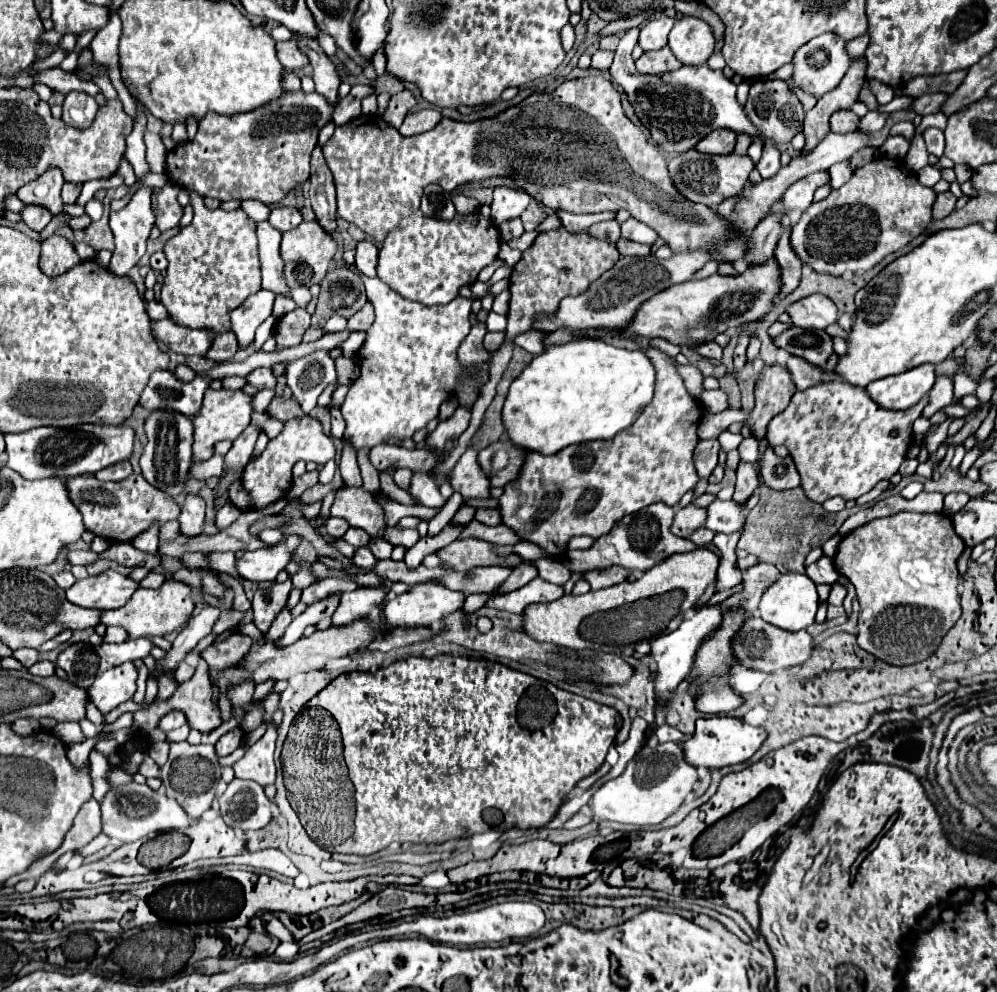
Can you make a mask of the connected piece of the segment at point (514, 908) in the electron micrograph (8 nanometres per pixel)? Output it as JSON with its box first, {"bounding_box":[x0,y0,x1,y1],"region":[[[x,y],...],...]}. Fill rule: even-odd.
{"bounding_box":[396,901,546,945],"region":[[[516,901],[516,903],[498,903],[498,905],[490,905],[482,911],[453,914],[450,917],[437,917],[430,914],[420,915],[414,921],[396,925],[396,937],[406,935],[406,933],[414,933],[414,935],[422,935],[430,941],[452,943],[452,945],[498,943],[502,939],[512,939],[512,937],[530,937],[544,927],[544,921],[546,921],[544,911],[538,905]]]}

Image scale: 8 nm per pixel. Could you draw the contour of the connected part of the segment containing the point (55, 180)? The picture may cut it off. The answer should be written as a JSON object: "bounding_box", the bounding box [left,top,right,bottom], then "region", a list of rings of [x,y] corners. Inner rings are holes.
{"bounding_box":[18,167,66,217],"region":[[[50,167],[42,177],[24,185],[18,191],[18,199],[24,205],[40,205],[40,207],[52,211],[54,217],[66,215],[64,203],[62,203],[62,197],[60,197],[62,185],[64,185],[64,179],[62,179],[60,169]]]}

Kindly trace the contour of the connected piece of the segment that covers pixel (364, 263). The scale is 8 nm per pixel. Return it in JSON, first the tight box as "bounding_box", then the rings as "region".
{"bounding_box":[356,241,378,277],"region":[[[360,241],[356,247],[356,267],[368,277],[376,277],[376,263],[378,263],[376,245],[372,241]]]}

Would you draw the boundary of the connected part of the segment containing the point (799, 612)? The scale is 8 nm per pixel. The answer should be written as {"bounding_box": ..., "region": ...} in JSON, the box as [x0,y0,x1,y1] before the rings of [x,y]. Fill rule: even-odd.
{"bounding_box":[758,573,818,631],"region":[[[786,573],[786,575],[780,575],[780,579],[764,591],[758,615],[766,623],[772,623],[784,631],[800,631],[800,629],[806,629],[808,625],[814,623],[816,609],[818,609],[816,585],[806,575]]]}

